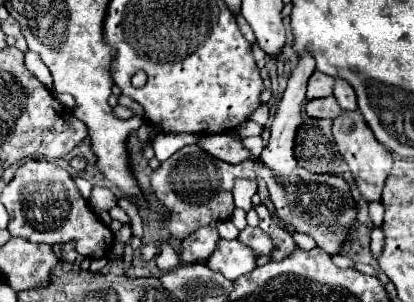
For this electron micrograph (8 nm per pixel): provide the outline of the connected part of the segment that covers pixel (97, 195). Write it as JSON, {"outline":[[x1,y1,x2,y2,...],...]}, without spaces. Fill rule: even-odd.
{"outline":[[94,187,90,201,92,201,92,207,106,209,106,211,110,211,118,203,116,195,110,189,104,189,104,187]]}

